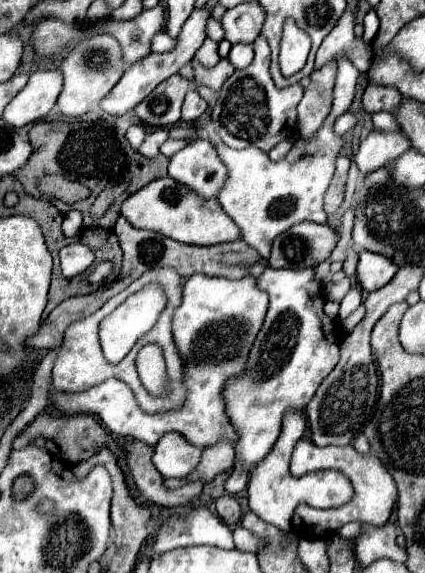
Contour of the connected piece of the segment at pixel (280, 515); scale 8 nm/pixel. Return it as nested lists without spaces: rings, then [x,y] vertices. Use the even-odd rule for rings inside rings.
[[[289,411],[285,417],[283,417],[283,431],[281,431],[281,437],[279,437],[279,443],[275,443],[273,451],[257,463],[257,467],[251,471],[251,477],[249,477],[249,483],[247,483],[247,493],[249,493],[249,509],[261,517],[263,521],[279,527],[279,529],[285,529],[285,531],[291,531],[291,517],[293,517],[293,511],[295,507],[301,503],[301,501],[307,501],[311,499],[309,505],[317,507],[317,509],[325,509],[325,505],[321,501],[325,501],[325,483],[323,481],[307,481],[305,477],[301,479],[295,479],[291,473],[289,473],[289,459],[291,459],[291,453],[293,453],[293,447],[295,443],[301,439],[305,431],[305,419],[299,411]],[[303,491],[311,491],[307,497]]]

